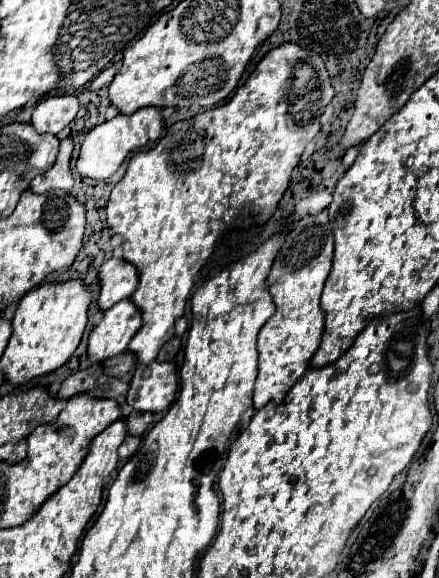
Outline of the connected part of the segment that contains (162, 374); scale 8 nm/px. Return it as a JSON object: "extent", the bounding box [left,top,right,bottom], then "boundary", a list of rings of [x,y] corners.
{"extent":[127,362,177,412],"boundary":[[[149,362],[137,364],[129,392],[127,404],[141,412],[165,412],[177,398],[177,370],[169,362]]]}

